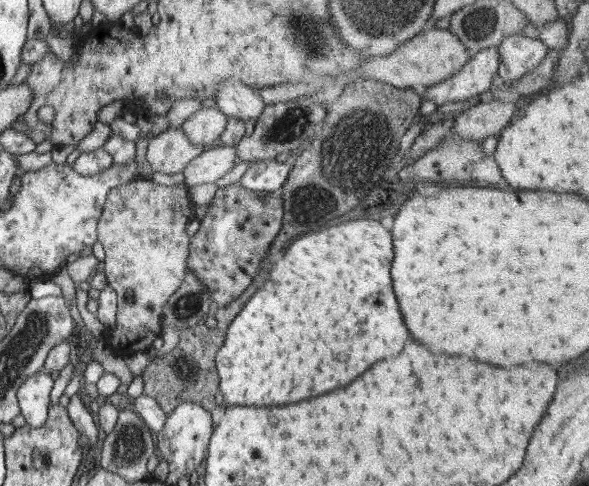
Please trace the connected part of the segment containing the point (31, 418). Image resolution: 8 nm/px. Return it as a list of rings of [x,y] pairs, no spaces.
[[[40,371],[27,377],[26,381],[18,388],[17,398],[20,411],[26,423],[39,428],[46,422],[50,401],[50,391],[54,379],[50,373]]]

